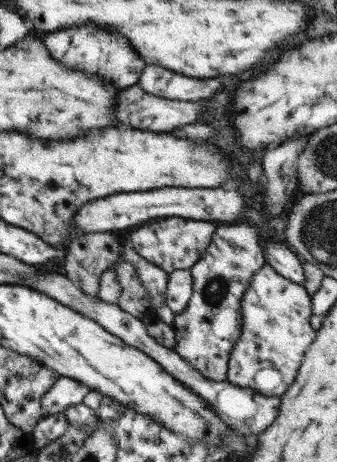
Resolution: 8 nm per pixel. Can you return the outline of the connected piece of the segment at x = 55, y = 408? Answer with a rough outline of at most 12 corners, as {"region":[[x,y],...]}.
{"region":[[61,376],[40,399],[45,416],[82,403],[90,389]]}

